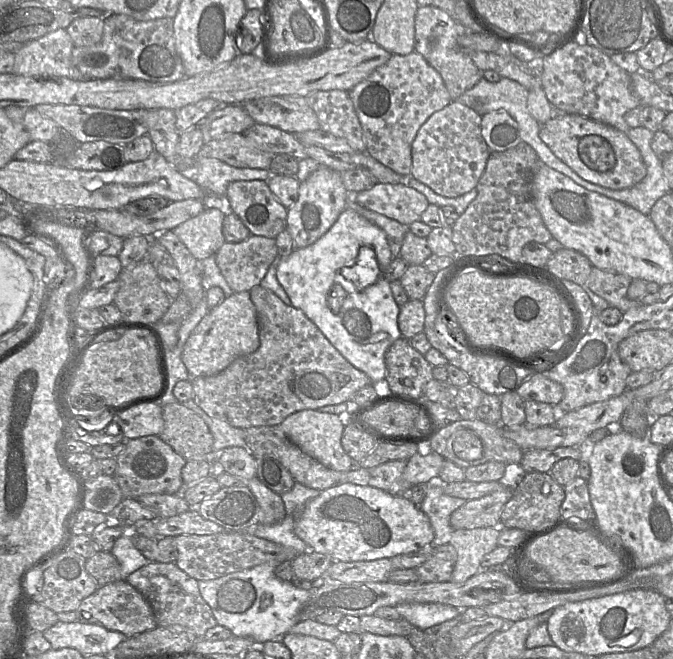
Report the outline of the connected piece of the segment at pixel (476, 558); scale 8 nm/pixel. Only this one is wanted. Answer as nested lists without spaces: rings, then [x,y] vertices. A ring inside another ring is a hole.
[[[485,527],[485,528],[476,528],[476,529],[459,529],[454,530],[449,543],[456,549],[457,551],[457,561],[454,566],[454,570],[451,576],[451,582],[453,583],[464,583],[472,576],[476,575],[480,571],[481,561],[483,557],[493,551],[498,546],[498,537],[502,529],[511,529],[511,528],[501,528],[498,527]]]

